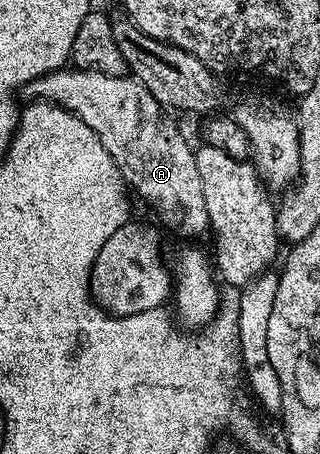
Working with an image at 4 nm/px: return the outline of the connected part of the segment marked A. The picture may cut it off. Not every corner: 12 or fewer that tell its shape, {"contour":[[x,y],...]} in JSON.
{"contour":[[50,71],[72,111],[180,231],[205,219],[203,171],[140,79]]}

